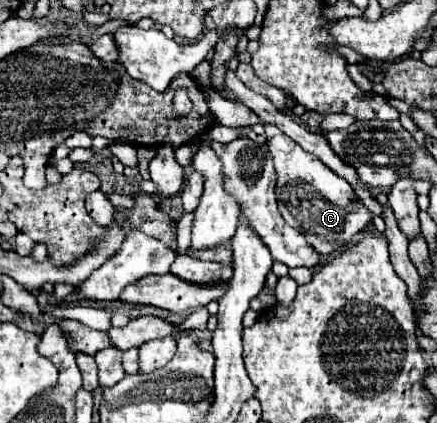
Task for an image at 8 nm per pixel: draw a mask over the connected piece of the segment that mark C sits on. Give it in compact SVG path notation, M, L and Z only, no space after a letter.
M264 124L264 128L278 174L278 210L288 226L300 230L306 238L310 238L312 246L324 256L342 250L358 232L370 230L374 226L374 214L358 200L352 186L344 178L334 174L316 156L302 150L274 124Z

